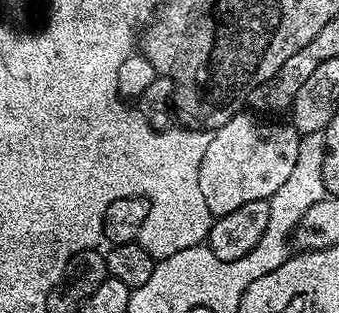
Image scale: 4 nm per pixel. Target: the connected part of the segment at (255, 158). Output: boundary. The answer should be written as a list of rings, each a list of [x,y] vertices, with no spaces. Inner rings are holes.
[[[249,113],[232,116],[228,124],[213,131],[208,152],[200,160],[200,193],[211,215],[236,212],[240,204],[252,204],[252,200],[268,200],[288,180],[292,164],[296,164],[300,135],[293,125],[281,126],[278,120],[261,122],[253,118],[258,116]]]

